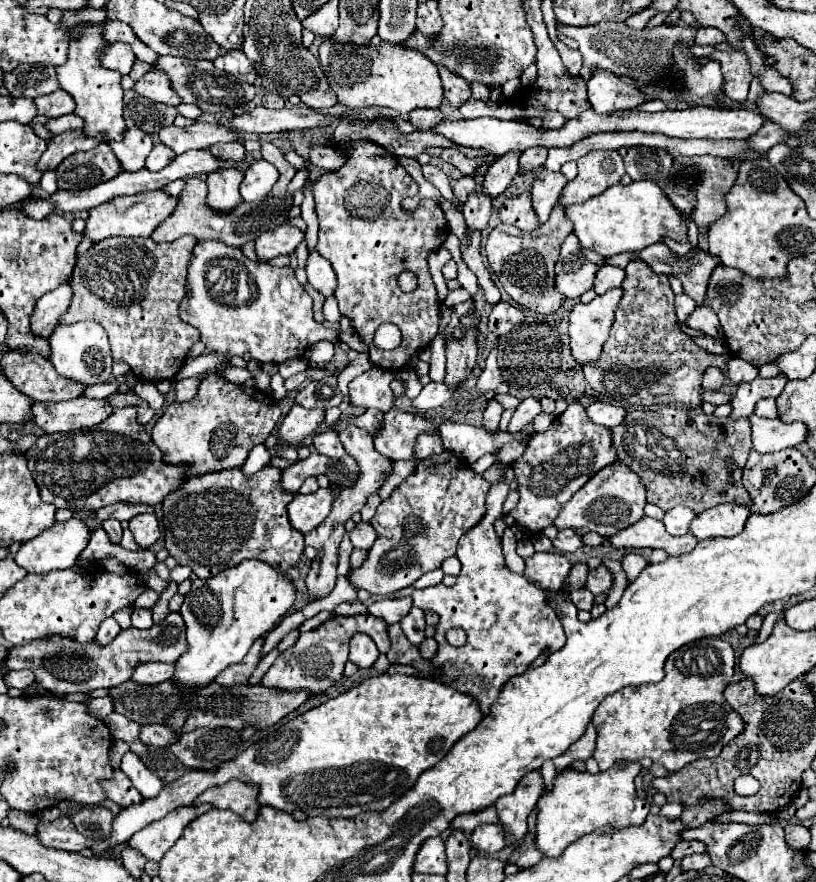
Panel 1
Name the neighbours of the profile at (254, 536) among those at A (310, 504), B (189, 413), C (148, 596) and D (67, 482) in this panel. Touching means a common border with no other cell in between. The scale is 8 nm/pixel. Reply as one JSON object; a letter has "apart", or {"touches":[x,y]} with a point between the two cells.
{"A":{"touches":[288,518]},"B":{"touches":[215,470]},"C":"apart","D":{"touches":[175,490]}}

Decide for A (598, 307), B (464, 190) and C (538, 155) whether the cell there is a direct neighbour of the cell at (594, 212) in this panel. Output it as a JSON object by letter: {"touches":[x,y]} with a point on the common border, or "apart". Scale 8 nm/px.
{"A":"apart","B":"apart","C":"apart"}

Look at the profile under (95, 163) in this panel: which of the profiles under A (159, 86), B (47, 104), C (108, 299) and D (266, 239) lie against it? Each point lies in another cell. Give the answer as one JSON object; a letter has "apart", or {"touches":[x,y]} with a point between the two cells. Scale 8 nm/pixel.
{"A":"apart","B":"apart","C":"apart","D":"apart"}

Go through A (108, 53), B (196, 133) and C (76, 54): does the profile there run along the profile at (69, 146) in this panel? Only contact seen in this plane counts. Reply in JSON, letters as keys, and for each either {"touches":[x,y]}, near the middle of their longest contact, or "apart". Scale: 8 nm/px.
{"A":"apart","B":"apart","C":{"touches":[93,136]}}

